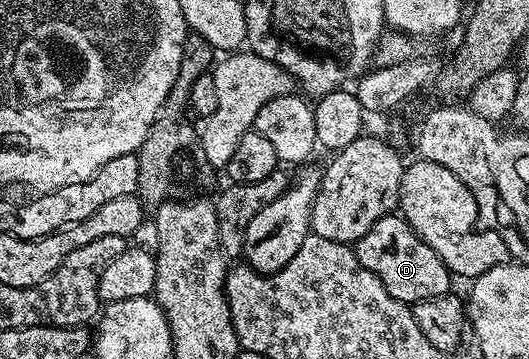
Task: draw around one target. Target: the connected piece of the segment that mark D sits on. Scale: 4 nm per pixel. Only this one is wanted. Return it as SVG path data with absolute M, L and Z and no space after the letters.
M390 215L375 222L371 231L355 242L355 252L359 263L378 277L395 299L416 303L450 292L449 268L400 215Z

